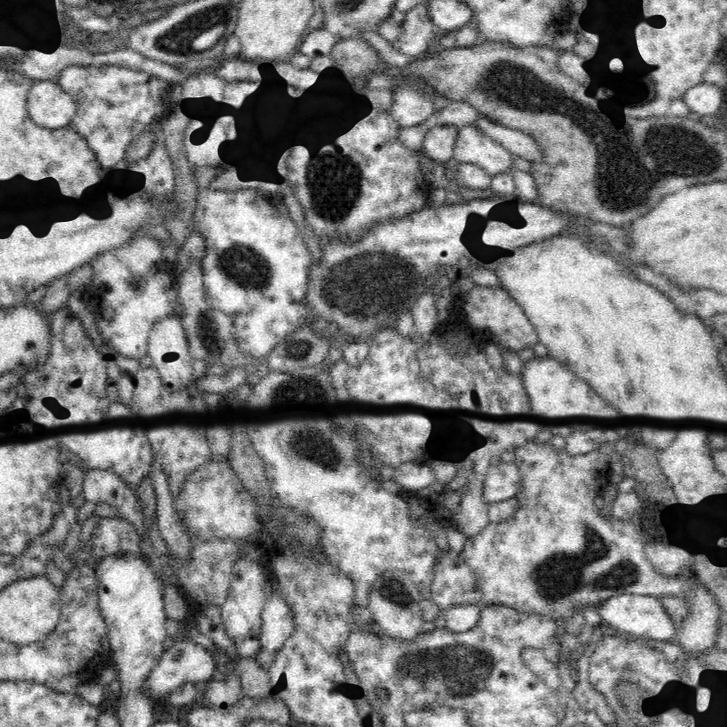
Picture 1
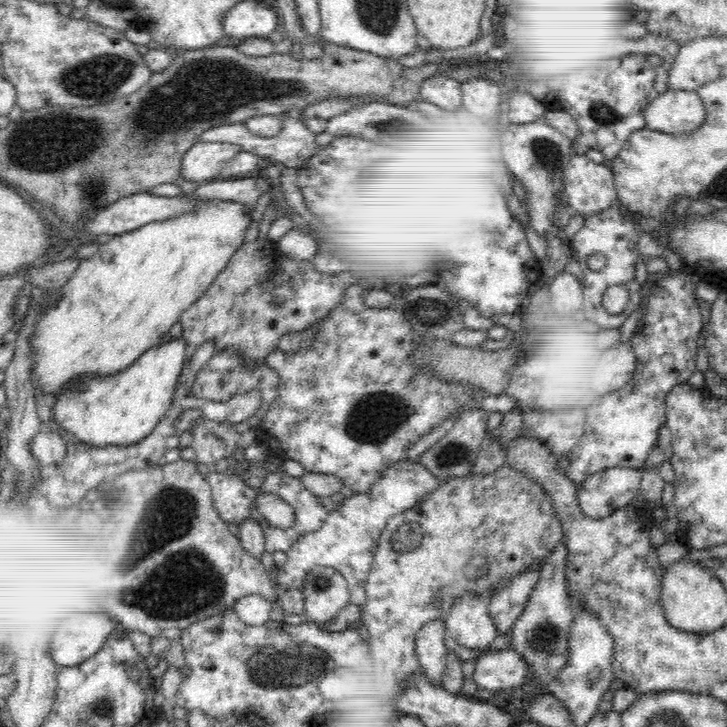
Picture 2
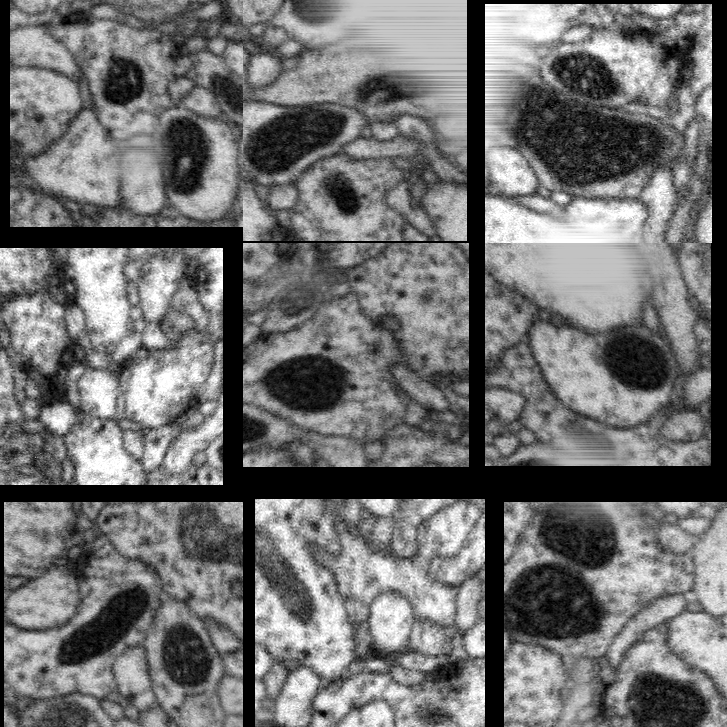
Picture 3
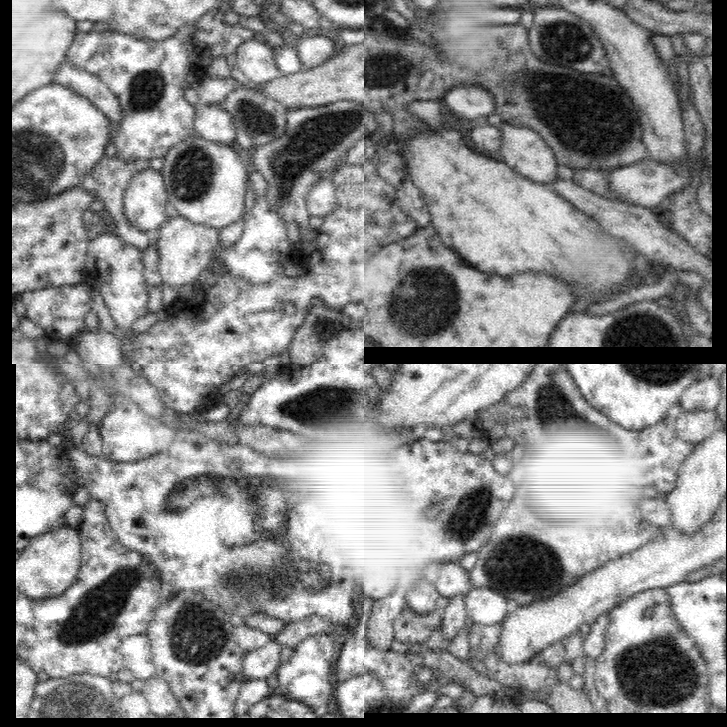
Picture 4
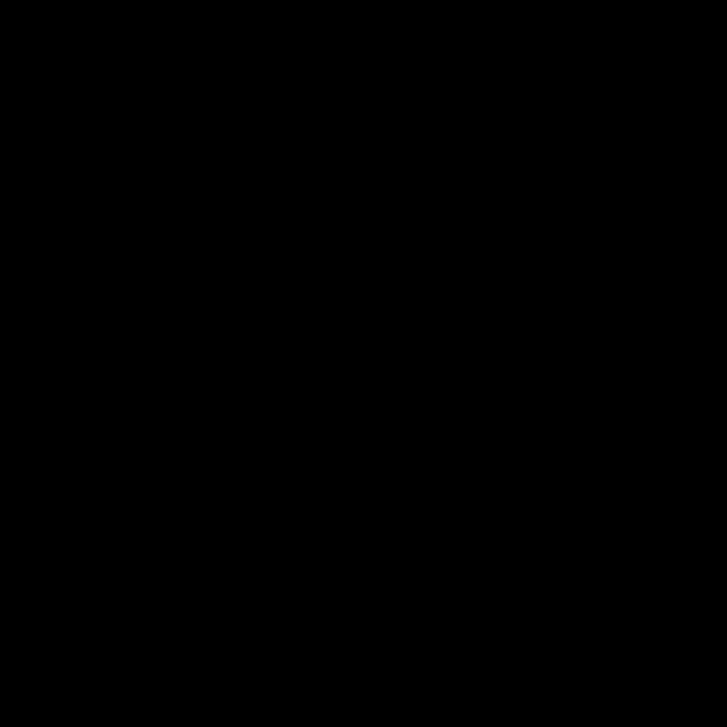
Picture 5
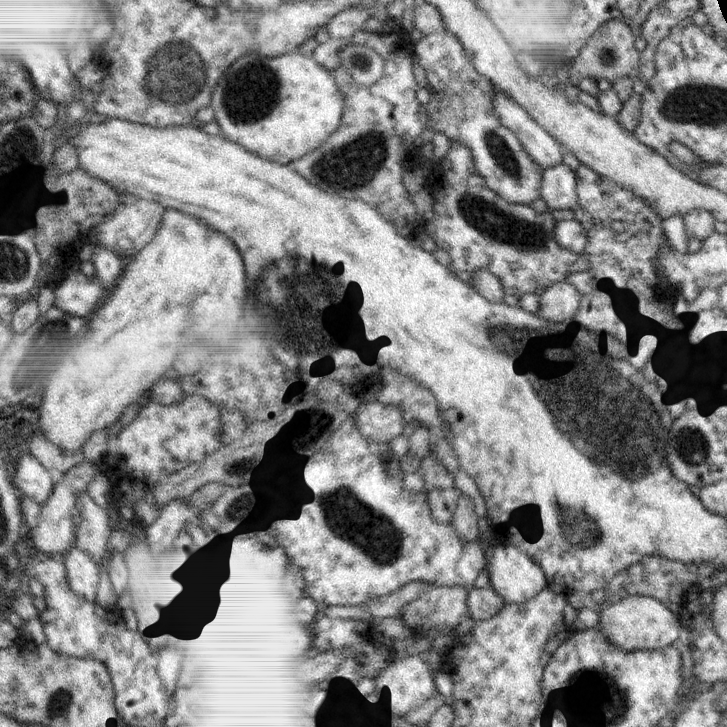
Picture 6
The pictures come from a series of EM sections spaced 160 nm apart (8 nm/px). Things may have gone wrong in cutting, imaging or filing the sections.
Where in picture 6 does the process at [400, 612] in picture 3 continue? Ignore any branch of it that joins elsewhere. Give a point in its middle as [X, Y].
[559, 303]

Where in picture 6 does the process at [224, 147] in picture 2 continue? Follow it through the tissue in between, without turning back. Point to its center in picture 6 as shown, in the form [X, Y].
[131, 227]

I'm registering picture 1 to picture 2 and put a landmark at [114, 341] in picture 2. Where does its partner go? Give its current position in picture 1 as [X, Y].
[611, 348]

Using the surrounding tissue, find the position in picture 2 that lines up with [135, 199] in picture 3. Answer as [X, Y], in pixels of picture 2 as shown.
[599, 209]

